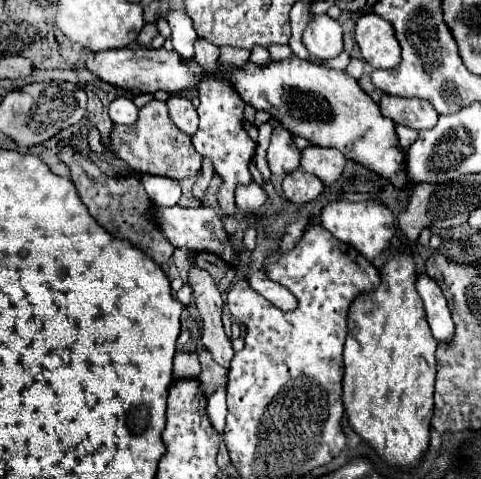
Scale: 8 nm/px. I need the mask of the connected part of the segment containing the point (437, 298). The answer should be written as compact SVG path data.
M422 272L416 278L416 290L424 302L426 320L432 328L434 338L436 340L450 340L454 334L454 322L450 318L446 298L442 296L442 290L438 288L438 284L426 272Z

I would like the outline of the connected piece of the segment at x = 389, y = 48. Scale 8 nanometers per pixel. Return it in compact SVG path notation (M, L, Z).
M366 12L358 18L354 40L360 46L362 58L372 68L396 68L400 64L400 44L394 36L394 28L374 12Z

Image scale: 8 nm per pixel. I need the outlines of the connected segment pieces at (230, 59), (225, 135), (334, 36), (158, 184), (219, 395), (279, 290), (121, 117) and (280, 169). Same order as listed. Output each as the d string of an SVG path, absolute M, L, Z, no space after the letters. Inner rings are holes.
M222 46L220 48L220 60L224 64L242 66L244 62L248 62L248 58L250 58L250 52L244 50L244 48L232 48L232 46Z
M204 78L202 84L198 86L198 118L200 126L198 132L192 136L194 148L212 160L216 174L222 178L222 186L218 188L218 206L226 216L234 216L236 212L236 202L234 202L234 192L240 184L250 184L252 174L248 170L256 142L246 134L244 124L242 124L242 114L244 114L244 102L240 96L236 96L234 88L230 88L226 82L218 82L212 78Z
M318 14L308 22L302 42L314 58L330 60L342 52L342 26L328 14Z
M142 176L140 178L150 200L158 207L172 207L180 200L180 186L172 178Z
M220 386L212 396L208 396L208 418L212 426L222 432L226 426L226 416L228 416L228 404L226 404L226 388Z
M262 270L254 272L254 274L248 278L248 282L250 282L252 290L256 290L258 294L262 294L266 300L270 300L270 302L272 302L274 306L278 306L280 310L286 310L286 312L288 312L288 310L294 310L294 308L296 308L296 298L294 298L288 290L284 290L280 284L268 280Z
M116 98L110 108L110 118L114 124L134 124L136 116L138 116L138 108L134 106L134 102L130 98Z
M276 126L272 132L272 142L268 146L268 166L272 174L288 174L296 170L298 164L298 148L292 144L292 134L282 126Z

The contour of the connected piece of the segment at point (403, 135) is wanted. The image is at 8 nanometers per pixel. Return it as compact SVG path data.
M396 126L396 134L398 134L398 140L400 140L400 148L406 150L414 144L414 140L418 138L418 132L416 130L410 130L406 126Z

